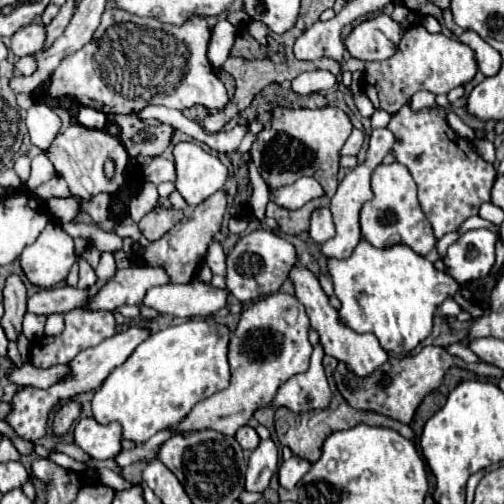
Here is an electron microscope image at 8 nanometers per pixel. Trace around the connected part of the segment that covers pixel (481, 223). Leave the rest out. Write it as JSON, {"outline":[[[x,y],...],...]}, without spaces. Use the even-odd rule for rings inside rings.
{"outline":[[[478,215],[471,216],[468,219],[466,219],[461,224],[461,227],[459,227],[458,233],[462,235],[469,230],[478,229],[478,228],[488,228],[494,233],[497,234],[499,233],[499,226],[492,224],[491,222],[481,218]]]}

